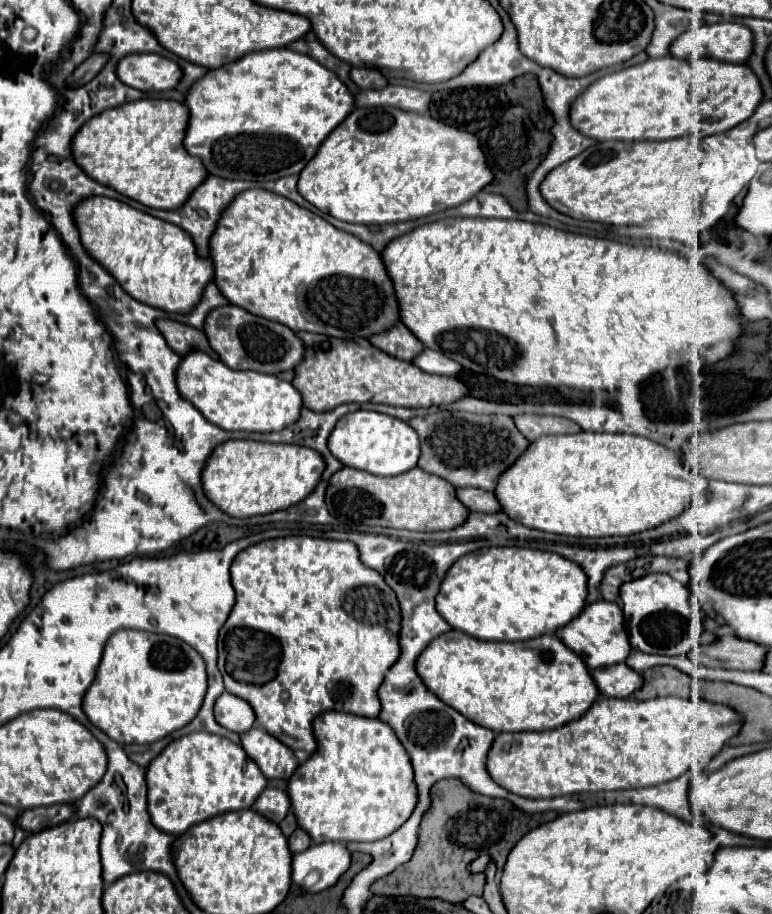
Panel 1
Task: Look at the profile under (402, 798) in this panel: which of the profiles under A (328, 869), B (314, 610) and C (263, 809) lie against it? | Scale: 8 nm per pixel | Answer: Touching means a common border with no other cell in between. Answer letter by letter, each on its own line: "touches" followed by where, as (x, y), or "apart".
A: touches (329, 841)
B: touches (334, 710)
C: touches (289, 799)

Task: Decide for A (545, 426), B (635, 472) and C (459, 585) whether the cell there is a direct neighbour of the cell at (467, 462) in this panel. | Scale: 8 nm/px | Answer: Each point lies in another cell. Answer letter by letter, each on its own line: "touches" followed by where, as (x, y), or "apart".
A: touches (519, 430)
B: touches (509, 466)
C: apart

